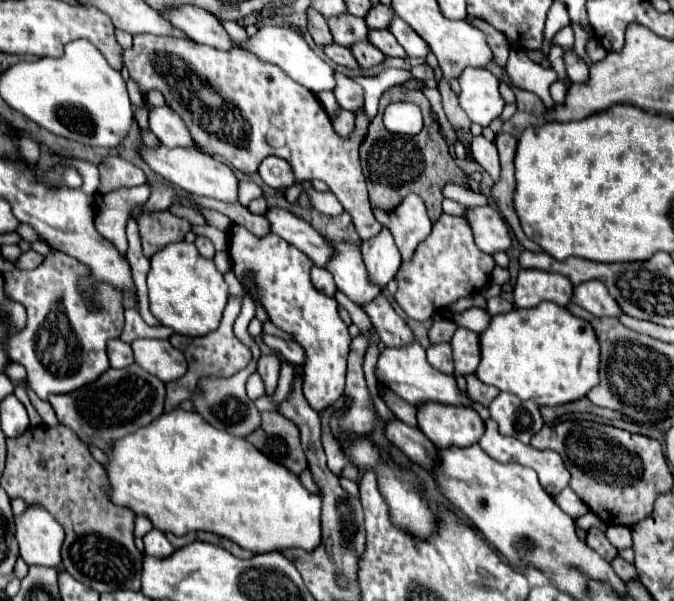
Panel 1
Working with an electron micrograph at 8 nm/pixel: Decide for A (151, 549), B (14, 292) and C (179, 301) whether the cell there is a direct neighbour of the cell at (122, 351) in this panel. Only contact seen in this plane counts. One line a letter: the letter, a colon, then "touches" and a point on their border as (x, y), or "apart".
A: apart
B: touches (106, 350)
C: apart

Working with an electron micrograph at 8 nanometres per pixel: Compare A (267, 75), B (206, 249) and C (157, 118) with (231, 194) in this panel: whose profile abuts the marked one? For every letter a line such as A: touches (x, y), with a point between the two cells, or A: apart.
A: touches (216, 156)
B: apart
C: touches (177, 147)

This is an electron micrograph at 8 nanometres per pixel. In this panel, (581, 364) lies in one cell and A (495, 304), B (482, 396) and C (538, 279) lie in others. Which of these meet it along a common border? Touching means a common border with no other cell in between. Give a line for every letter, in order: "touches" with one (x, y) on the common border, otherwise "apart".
A: touches (503, 313)
B: touches (486, 383)
C: touches (542, 302)

